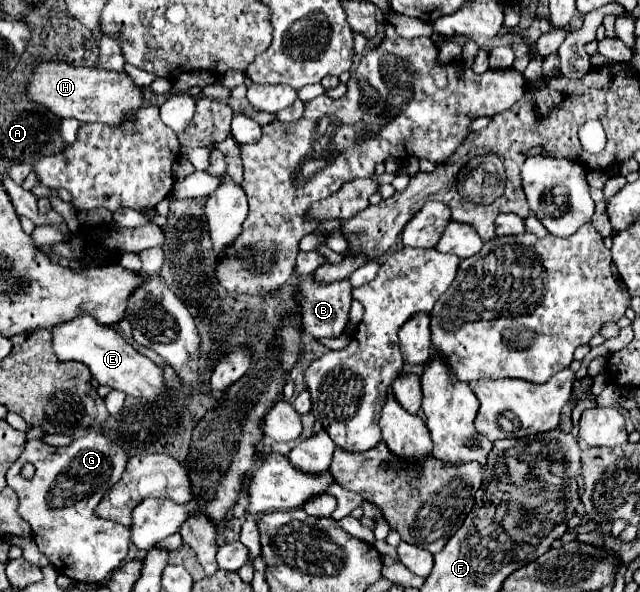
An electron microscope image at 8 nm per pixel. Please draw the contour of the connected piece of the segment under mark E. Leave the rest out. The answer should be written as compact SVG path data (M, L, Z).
M80 314L72 322L56 326L52 332L52 350L60 362L82 362L90 368L92 376L100 384L108 384L114 390L122 390L130 396L140 398L156 398L164 390L164 378L160 366L156 366L150 358L142 356L136 348L132 348L112 326L104 326L92 318L92 314Z

